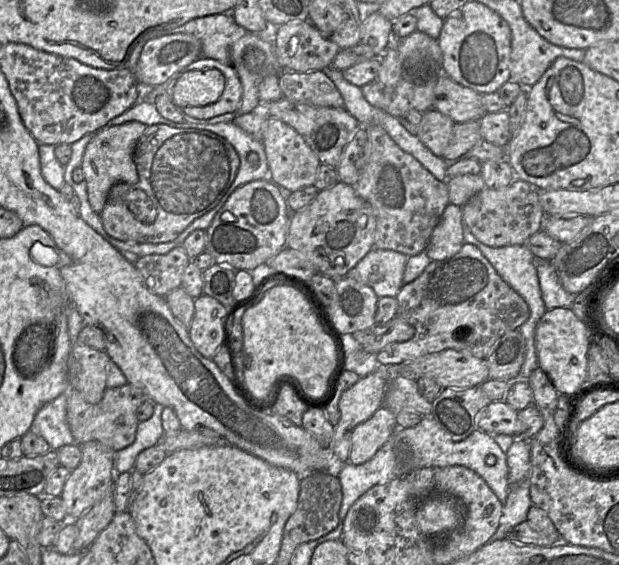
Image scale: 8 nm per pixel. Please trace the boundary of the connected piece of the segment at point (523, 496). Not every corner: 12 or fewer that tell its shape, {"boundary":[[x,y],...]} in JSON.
{"boundary":[[529,480],[511,486],[498,528],[487,543],[506,538],[526,521]]}

